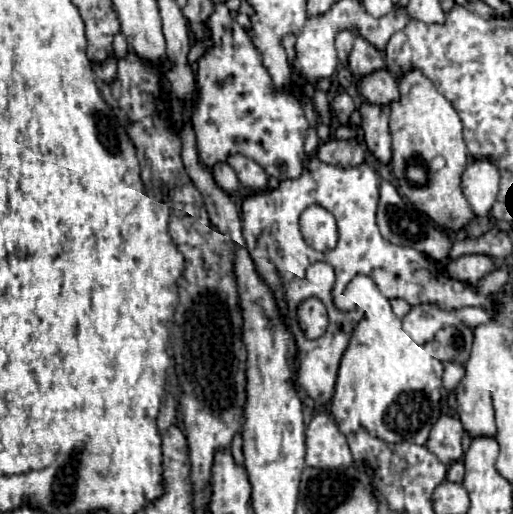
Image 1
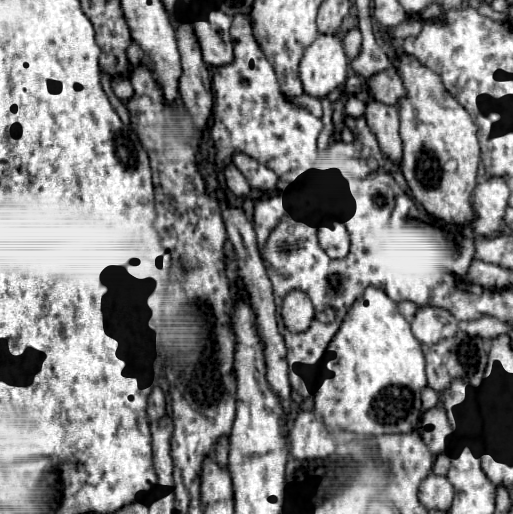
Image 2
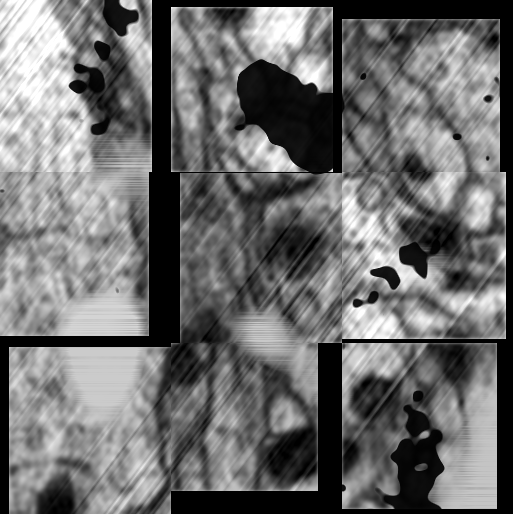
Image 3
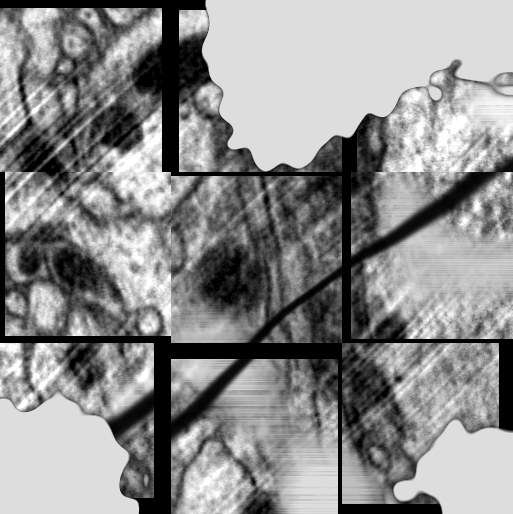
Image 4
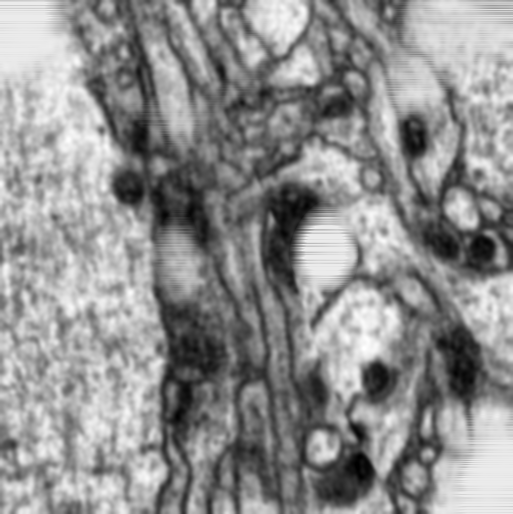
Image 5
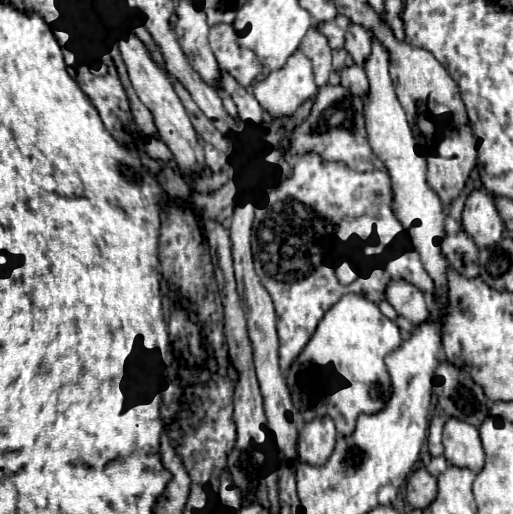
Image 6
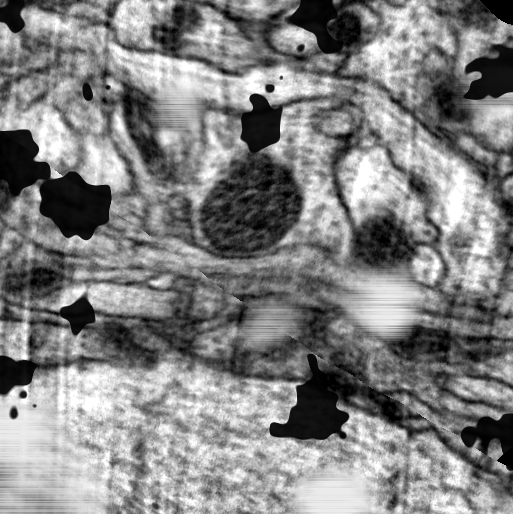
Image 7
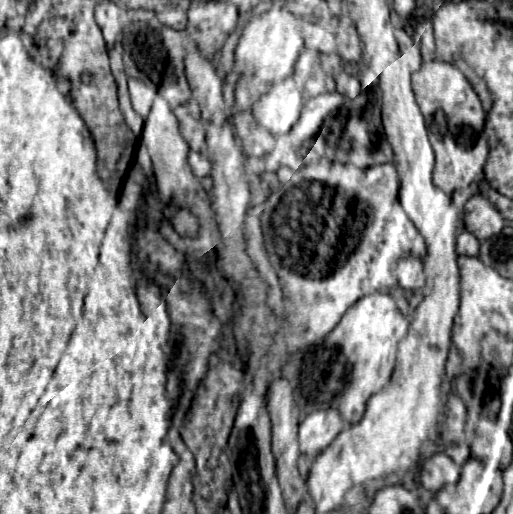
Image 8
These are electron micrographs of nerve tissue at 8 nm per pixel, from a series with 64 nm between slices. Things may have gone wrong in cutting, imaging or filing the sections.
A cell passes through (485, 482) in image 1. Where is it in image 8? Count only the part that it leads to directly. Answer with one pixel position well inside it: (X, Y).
(477, 493)

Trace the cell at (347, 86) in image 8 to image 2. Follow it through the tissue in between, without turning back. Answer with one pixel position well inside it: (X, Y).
(384, 120)

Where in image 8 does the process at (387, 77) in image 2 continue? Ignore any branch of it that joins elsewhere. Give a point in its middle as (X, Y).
(347, 39)

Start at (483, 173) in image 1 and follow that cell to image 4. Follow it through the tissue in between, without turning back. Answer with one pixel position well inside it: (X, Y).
(47, 307)

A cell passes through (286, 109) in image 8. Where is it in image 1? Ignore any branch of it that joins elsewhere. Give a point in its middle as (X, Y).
(316, 59)

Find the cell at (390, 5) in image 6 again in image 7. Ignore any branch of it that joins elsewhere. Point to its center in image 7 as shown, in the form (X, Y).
(80, 7)

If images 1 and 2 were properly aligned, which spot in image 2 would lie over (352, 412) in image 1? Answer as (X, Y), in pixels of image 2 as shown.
(339, 405)

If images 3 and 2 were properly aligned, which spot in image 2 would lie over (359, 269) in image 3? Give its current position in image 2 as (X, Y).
(366, 273)

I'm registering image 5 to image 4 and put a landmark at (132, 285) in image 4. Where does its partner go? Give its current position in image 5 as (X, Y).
(386, 216)

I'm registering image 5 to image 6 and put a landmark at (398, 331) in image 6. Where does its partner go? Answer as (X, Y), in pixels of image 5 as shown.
(398, 313)

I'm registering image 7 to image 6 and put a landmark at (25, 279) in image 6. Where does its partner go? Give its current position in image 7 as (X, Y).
(208, 510)

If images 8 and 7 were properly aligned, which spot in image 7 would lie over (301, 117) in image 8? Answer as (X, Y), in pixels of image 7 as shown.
(124, 156)

